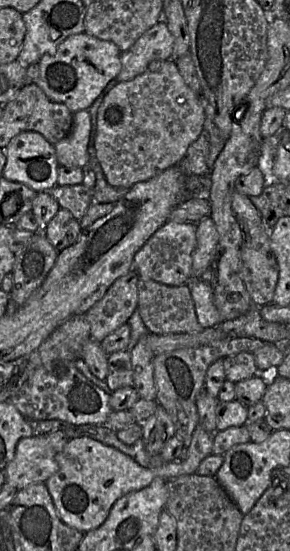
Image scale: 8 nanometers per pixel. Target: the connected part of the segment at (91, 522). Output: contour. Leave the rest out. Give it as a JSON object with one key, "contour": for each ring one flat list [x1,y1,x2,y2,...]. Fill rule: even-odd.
{"contour":[[197,425,184,461,172,461,148,468,139,465,130,456,90,437,70,438,61,451,56,453,58,471,46,482,56,511,68,526,82,533,99,528,108,518,114,503,122,496,147,487,154,478,195,474,200,463,212,455,214,434]]}

